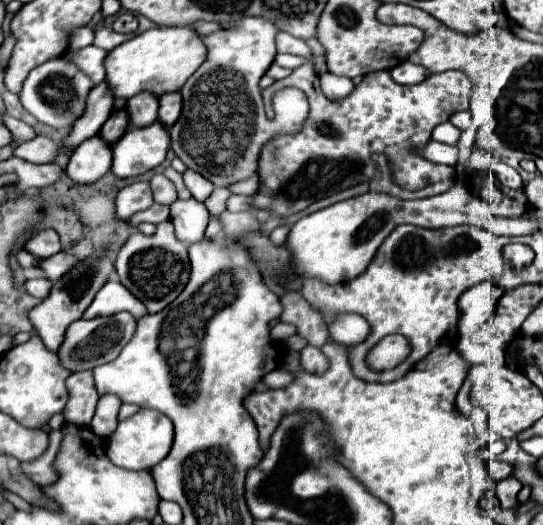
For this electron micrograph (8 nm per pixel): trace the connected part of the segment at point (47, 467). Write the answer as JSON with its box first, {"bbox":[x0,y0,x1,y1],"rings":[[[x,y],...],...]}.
{"bbox":[22,451,58,487],"rings":[[[46,451],[46,453],[44,453],[42,457],[38,457],[36,461],[32,461],[32,463],[22,463],[22,471],[24,471],[28,477],[32,477],[34,483],[38,483],[38,485],[42,485],[42,487],[52,485],[52,483],[58,479],[58,473],[56,473],[56,469],[54,469],[54,459],[56,459],[56,457],[48,457],[48,451]]]}

